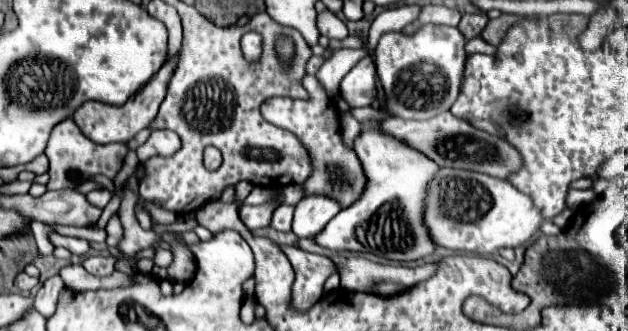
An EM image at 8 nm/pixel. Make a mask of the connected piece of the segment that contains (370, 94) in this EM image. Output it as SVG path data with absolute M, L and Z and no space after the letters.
M372 57L360 59L340 83L340 97L350 107L368 107L376 101L376 77Z

